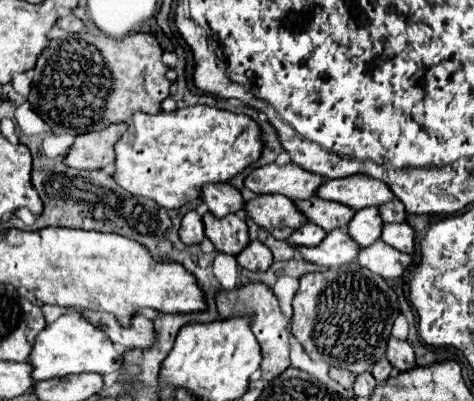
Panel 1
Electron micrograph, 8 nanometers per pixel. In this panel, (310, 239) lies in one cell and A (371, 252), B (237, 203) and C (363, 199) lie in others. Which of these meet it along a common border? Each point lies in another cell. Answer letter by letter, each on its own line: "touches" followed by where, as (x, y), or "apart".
A: apart
B: apart
C: apart

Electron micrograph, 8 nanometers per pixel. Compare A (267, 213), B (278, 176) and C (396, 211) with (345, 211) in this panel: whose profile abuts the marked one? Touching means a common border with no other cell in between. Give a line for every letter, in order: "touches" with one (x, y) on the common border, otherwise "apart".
A: touches (300, 211)
B: touches (305, 199)
C: apart

